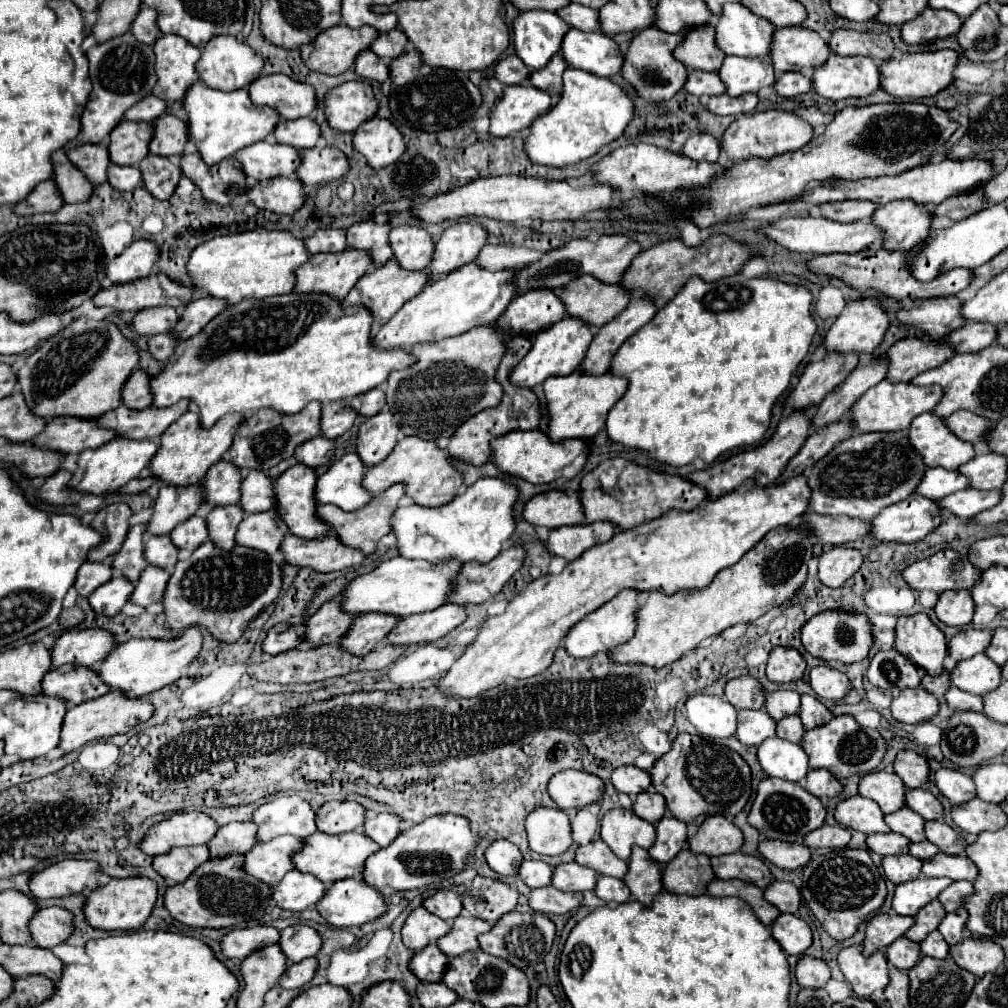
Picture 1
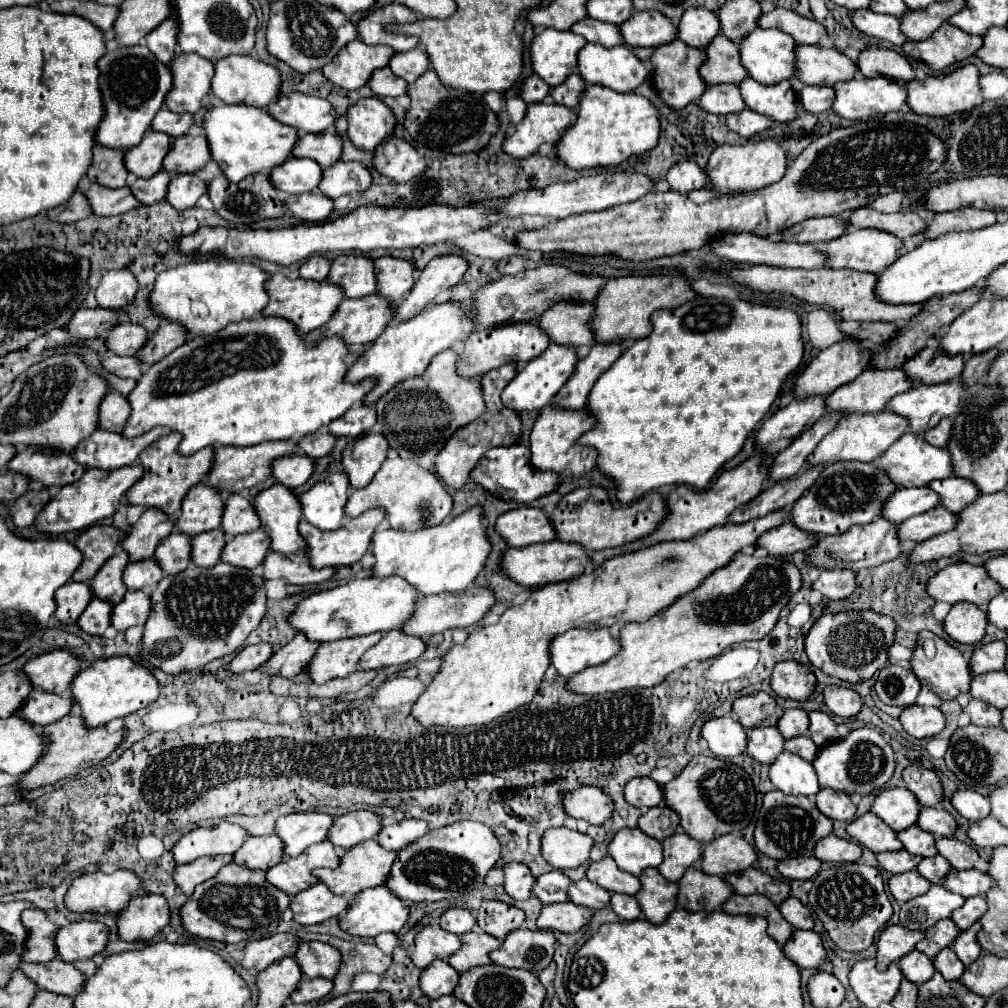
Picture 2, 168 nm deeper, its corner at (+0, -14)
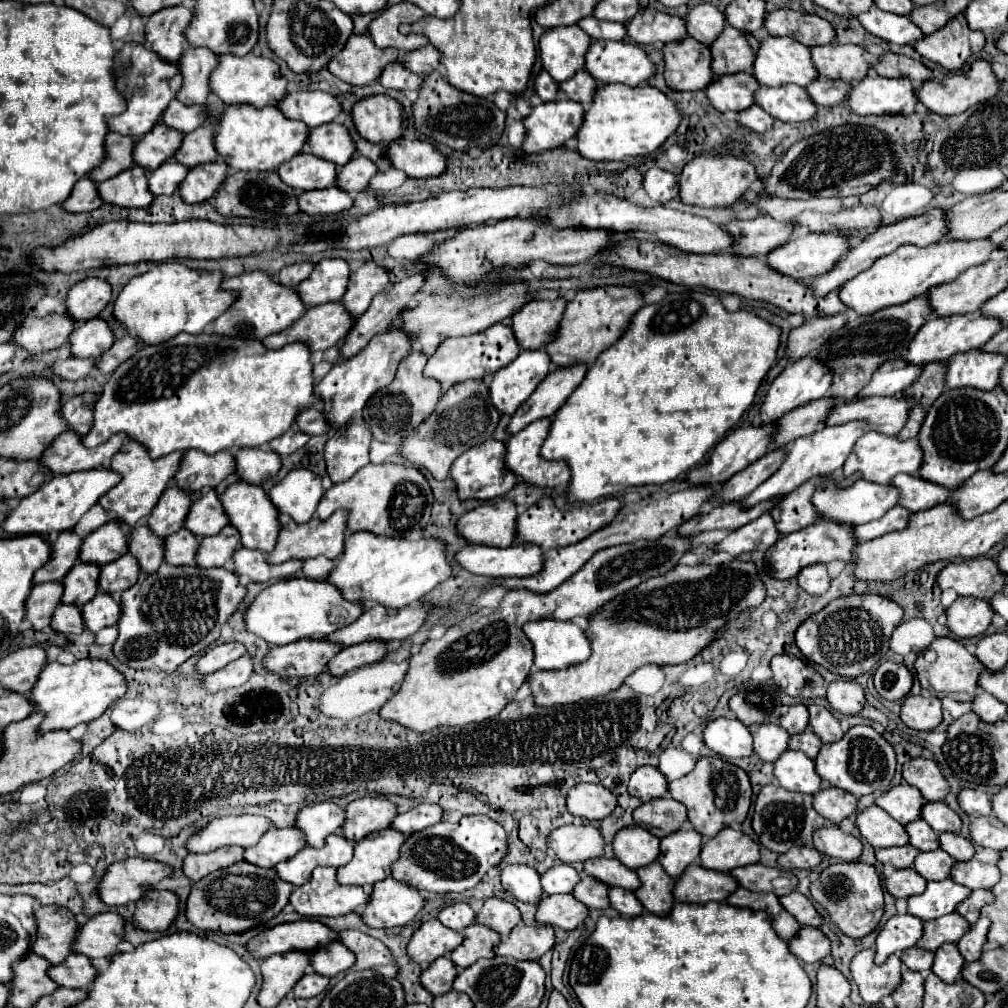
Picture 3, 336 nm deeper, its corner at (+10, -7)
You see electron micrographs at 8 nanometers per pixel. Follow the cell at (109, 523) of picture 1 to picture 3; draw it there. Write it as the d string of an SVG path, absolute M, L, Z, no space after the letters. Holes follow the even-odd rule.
M75 531L59 533L55 545L51 547L51 561L35 573L33 581L35 583L61 581L71 571L71 567L77 563L81 545L83 545L83 537L77 535Z

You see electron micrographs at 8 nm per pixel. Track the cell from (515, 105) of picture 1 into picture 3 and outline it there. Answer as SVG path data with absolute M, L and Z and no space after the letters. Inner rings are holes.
M569 99L535 105L531 115L523 119L525 139L521 143L521 151L541 153L559 147L563 141L571 139L577 133L581 119L583 107Z

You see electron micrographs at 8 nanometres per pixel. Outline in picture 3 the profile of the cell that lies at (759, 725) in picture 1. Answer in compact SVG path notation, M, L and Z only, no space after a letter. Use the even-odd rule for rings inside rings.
M757 723L749 727L753 735L753 753L757 753L763 761L775 761L785 749L789 741L789 733L777 723Z

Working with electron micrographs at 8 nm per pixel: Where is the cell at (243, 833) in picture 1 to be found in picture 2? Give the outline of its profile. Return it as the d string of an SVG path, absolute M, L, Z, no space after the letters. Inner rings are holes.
M251 836L251 840L247 840L247 844L243 844L243 848L239 848L233 858L237 864L247 868L267 870L285 858L283 842L279 836Z

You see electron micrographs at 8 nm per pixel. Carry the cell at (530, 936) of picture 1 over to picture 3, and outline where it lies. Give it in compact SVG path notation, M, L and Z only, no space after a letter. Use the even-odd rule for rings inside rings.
M517 925L513 931L503 937L495 947L495 955L505 955L505 957L515 957L523 961L535 961L543 953L547 953L555 943L553 927L547 925Z

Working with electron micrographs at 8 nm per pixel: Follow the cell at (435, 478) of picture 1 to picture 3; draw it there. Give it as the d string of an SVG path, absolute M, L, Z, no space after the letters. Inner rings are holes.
M381 463L381 465L365 465L359 469L349 481L333 485L323 495L317 517L327 519L337 509L349 509L349 529L361 531L369 529L379 535L391 535L391 537L407 537L415 529L423 529L429 521L433 505L433 491L429 487L429 481L425 475L407 465L397 463Z

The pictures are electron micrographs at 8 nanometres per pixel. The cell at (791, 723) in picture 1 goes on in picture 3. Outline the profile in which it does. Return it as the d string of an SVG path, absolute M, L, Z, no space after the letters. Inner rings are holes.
M805 729L803 733L799 735L791 735L789 737L789 749L797 749L797 751L803 751L807 757L815 759L817 757L817 751L821 749L821 739L811 731L811 729Z

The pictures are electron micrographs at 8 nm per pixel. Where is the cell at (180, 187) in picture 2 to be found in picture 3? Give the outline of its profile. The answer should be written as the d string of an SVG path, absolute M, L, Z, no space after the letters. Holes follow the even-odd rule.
M223 161L205 163L189 169L189 177L179 185L179 195L185 203L201 203L213 197L215 189L227 177L227 165Z

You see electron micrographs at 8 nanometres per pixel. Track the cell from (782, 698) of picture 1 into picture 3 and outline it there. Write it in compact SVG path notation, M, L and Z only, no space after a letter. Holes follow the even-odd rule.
M799 703L799 705L791 705L791 707L789 707L789 713L779 719L779 725L781 725L789 735L803 733L803 731L809 727L807 707L801 705L801 703Z

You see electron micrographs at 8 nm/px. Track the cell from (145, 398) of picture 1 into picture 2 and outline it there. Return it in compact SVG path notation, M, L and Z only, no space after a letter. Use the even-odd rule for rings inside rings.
M109 392L99 404L99 428L109 432L121 432L127 422L127 412L131 412L127 398L119 392Z

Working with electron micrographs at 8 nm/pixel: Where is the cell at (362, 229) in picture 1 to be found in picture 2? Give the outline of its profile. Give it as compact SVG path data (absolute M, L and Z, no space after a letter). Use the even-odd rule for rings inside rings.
M337 256L327 280L343 290L343 298L363 298L375 292L373 262L363 256Z

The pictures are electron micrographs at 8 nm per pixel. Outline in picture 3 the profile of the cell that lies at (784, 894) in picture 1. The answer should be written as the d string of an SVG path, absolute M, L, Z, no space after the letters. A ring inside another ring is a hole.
M793 891L793 893L785 895L785 897L779 897L779 901L801 925L811 925L811 927L821 925L821 915L815 911L813 903L805 895Z

